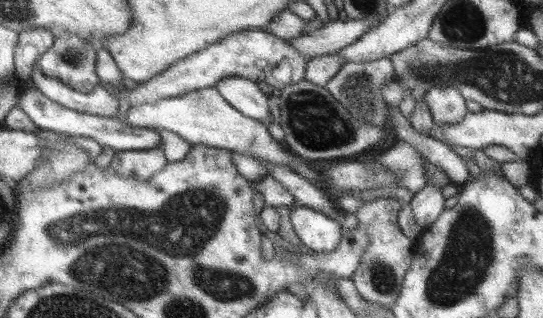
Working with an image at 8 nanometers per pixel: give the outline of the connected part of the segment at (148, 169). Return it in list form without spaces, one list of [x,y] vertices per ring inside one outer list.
[[[162,144],[148,150],[116,151],[111,157],[108,168],[116,171],[122,178],[148,180],[154,173],[161,171],[168,163]]]

